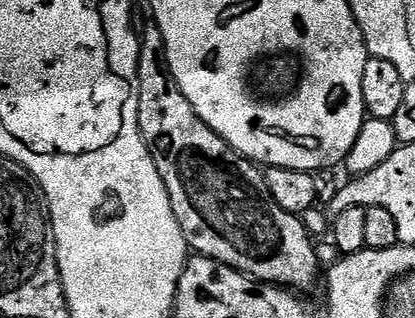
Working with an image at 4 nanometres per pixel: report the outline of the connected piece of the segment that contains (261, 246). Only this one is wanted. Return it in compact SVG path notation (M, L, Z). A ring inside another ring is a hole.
M149 26L149 29L145 32L145 36L143 32L137 77L139 78L139 130L141 131L141 137L151 154L151 158L155 162L155 166L159 170L159 178L163 178L163 186L167 186L167 194L171 198L171 210L175 214L179 226L185 231L185 241L189 243L190 249L198 256L206 256L215 262L231 266L235 271L242 272L244 276L251 276L254 280L262 284L276 284L290 290L301 290L297 288L311 287L317 280L317 252L313 249L313 240L309 237L308 230L305 229L304 223L306 221L302 217L293 216L287 210L280 208L269 197L269 190L265 187L265 178L262 169L254 164L252 160L247 160L244 156L240 156L226 140L219 138L213 130L201 121L199 114L195 114L191 102L187 102L183 90L179 90L179 86L171 74L169 63L167 62L167 50L163 42L163 34L156 26Z

